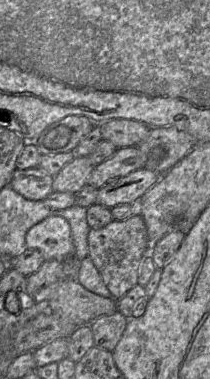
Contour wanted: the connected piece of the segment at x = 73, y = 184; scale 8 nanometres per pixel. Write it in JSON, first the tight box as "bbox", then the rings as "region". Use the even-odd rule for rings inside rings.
{"bbox":[53,156,94,194],"region":[[[86,156],[74,158],[54,176],[53,192],[74,194],[80,191],[85,185],[88,185],[88,179],[94,167]]]}

